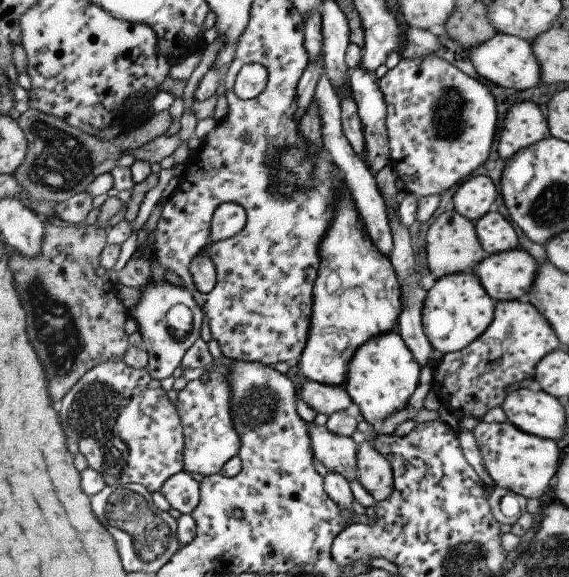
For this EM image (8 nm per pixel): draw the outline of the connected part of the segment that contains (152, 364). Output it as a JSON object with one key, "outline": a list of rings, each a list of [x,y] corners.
{"outline":[[[163,279],[157,283],[151,281],[141,290],[140,300],[132,308],[132,318],[148,354],[147,369],[156,379],[165,380],[173,376],[173,372],[181,366],[183,356],[201,336],[203,312],[194,295],[185,286],[176,286]]]}

